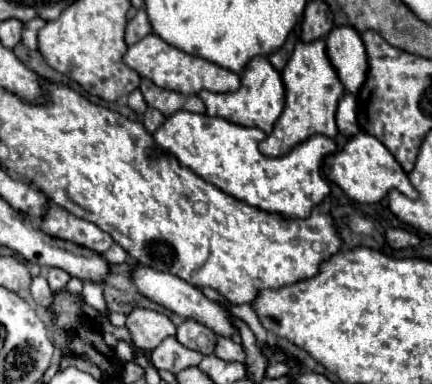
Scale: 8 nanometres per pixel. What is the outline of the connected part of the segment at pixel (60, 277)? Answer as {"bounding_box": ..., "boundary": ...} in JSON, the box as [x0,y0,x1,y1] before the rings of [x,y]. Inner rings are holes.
{"bounding_box":[47,268,71,292],"boundary":[[[49,268],[49,270],[47,270],[47,282],[49,282],[49,286],[51,286],[53,292],[63,290],[69,278],[71,278],[71,276],[69,276],[65,270],[61,270],[61,268]]]}

